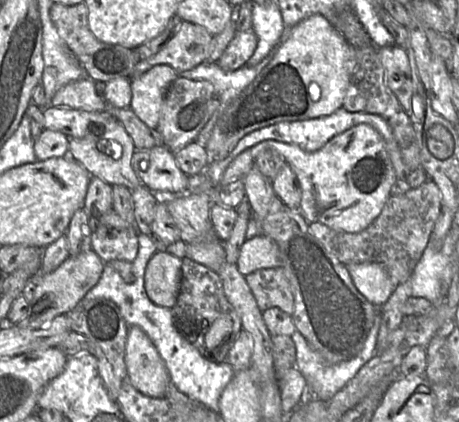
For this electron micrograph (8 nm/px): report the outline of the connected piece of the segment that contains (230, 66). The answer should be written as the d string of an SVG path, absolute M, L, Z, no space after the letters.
M252 29L237 32L217 61L224 71L234 71L245 66L257 47L258 39Z

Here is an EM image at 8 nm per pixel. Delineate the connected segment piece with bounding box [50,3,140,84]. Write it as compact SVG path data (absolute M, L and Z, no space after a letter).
M85 3L73 6L53 4L50 18L63 42L83 67L86 77L104 84L119 77L131 77L135 66L140 61L137 49L99 41L89 29L88 8Z

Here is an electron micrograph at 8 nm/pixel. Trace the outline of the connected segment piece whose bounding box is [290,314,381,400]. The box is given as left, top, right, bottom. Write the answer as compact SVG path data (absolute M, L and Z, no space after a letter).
M377 315L374 324L365 341L361 352L354 358L331 365L326 363L317 351L315 351L299 331L295 331L290 337L296 348L296 368L302 373L308 385L308 392L319 400L329 400L353 379L360 369L367 364L377 353L377 339L380 331L381 315Z

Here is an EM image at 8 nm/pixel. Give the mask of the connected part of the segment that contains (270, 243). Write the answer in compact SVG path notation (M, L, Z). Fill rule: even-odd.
M258 234L244 241L237 261L238 270L243 276L255 270L279 266L278 246L270 237Z

